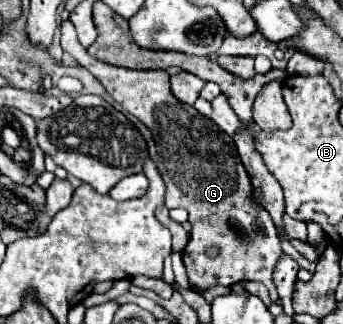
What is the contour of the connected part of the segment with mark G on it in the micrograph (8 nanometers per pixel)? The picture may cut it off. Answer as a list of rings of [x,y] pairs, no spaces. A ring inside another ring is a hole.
[[[64,20],[60,30],[62,48],[72,54],[80,66],[90,70],[126,112],[134,114],[152,130],[158,150],[158,170],[166,184],[166,206],[188,210],[188,222],[194,226],[190,242],[182,250],[190,286],[202,294],[216,284],[232,286],[236,282],[256,280],[268,288],[272,302],[276,302],[278,292],[272,284],[272,270],[282,248],[272,218],[252,200],[252,182],[248,180],[248,172],[240,162],[232,138],[194,106],[182,104],[172,96],[166,70],[126,70],[104,64],[80,46],[70,20]],[[208,248],[218,248],[218,256],[210,258],[206,254]]]

